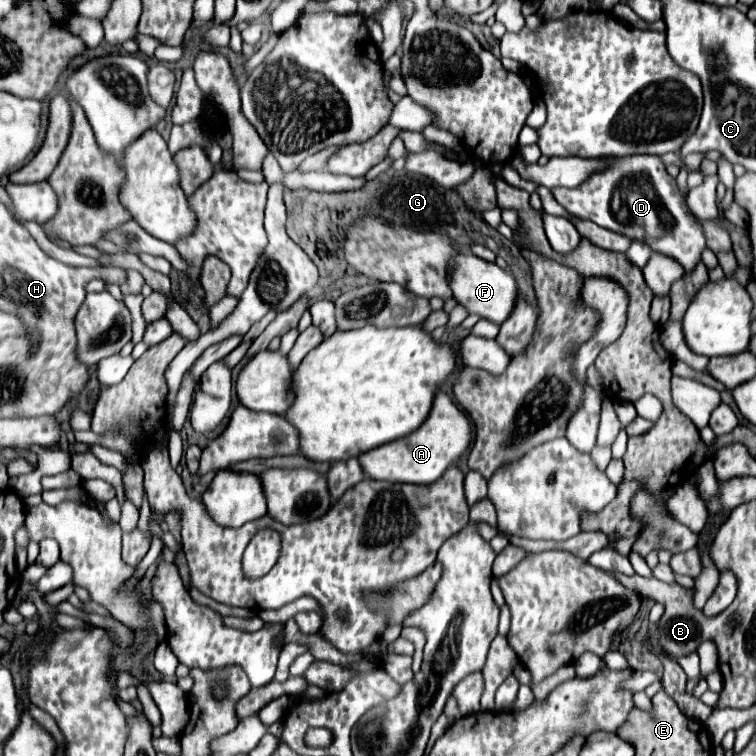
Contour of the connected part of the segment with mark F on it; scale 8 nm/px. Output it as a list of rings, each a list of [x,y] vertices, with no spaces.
[[[460,254],[456,256],[456,260],[452,260],[450,284],[454,296],[458,298],[460,304],[464,304],[470,310],[470,314],[478,314],[494,324],[506,322],[520,298],[520,288],[512,272],[506,272],[498,264],[484,262],[472,254]]]

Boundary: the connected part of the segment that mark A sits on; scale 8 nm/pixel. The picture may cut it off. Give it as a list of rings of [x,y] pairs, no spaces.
[[[440,392],[440,396],[436,396],[436,404],[432,404],[432,412],[428,414],[428,420],[424,420],[424,424],[416,432],[400,440],[382,444],[374,450],[368,450],[362,456],[358,456],[358,460],[366,476],[372,480],[432,484],[452,464],[456,464],[456,460],[470,448],[470,442],[472,442],[470,420],[448,394]]]

